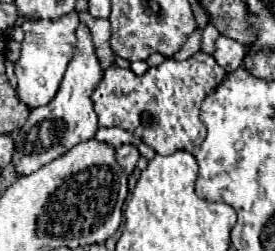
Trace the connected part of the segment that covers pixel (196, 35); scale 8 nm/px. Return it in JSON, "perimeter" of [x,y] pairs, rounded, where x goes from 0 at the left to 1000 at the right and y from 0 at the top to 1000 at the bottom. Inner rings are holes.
{"perimeter":[[[716,112],[680,155],[680,167],[658,191],[658,199],[629,219],[629,239],[662,243],[702,223],[716,203],[727,199],[731,143],[738,120]]]}

